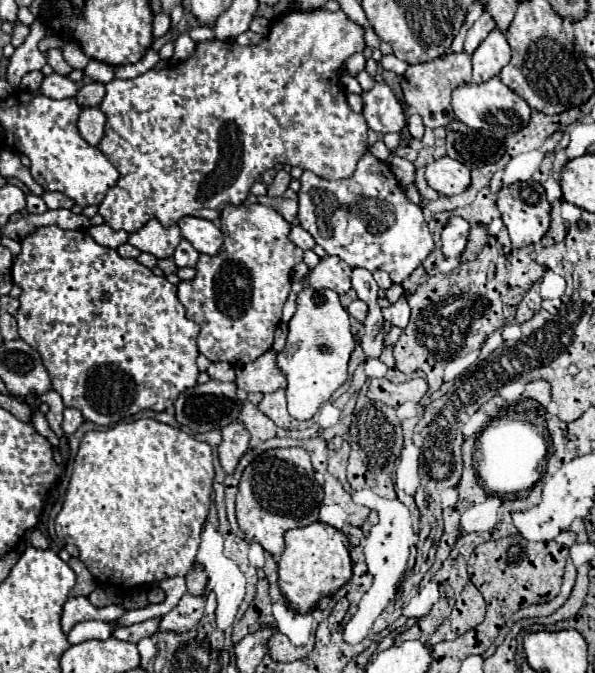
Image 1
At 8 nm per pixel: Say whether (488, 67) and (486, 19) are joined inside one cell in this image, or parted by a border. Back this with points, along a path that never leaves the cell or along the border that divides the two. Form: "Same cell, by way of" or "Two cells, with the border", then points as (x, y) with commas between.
Two cells, with the border (471, 54), (474, 54), (478, 45), (495, 28)

